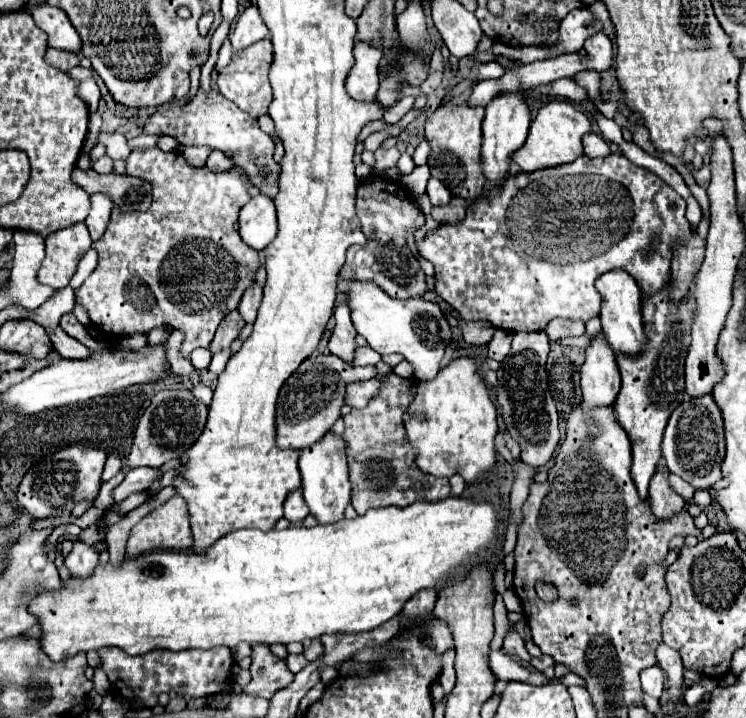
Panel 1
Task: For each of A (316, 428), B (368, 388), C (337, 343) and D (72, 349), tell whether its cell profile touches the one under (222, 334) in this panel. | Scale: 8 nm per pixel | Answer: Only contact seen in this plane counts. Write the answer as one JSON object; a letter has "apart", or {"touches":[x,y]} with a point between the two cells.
{"A":"apart","B":"apart","C":"apart","D":"apart"}

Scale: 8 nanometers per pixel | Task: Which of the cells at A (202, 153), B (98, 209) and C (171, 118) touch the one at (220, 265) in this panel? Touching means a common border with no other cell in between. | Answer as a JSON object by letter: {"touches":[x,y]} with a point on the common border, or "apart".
{"A":{"touches":[190,164]},"B":{"touches":[107,225]},"C":{"touches":[241,170]}}

